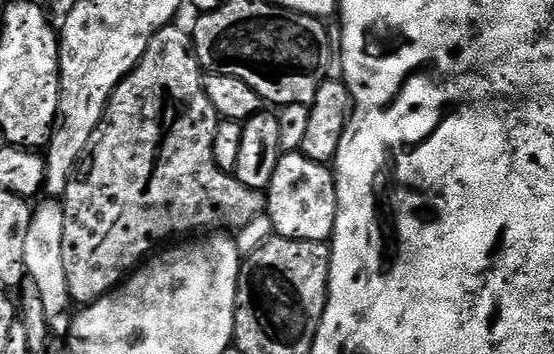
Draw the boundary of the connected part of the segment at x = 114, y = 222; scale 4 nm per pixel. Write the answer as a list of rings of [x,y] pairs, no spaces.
[[[173,24],[160,29],[148,41],[148,47],[139,64],[120,81],[118,88],[114,88],[108,105],[104,108],[102,120],[98,124],[98,128],[94,128],[94,136],[90,136],[90,144],[86,144],[86,152],[80,158],[76,171],[68,180],[68,187],[62,199],[65,217],[64,263],[66,264],[66,280],[70,284],[70,296],[73,303],[97,302],[102,295],[115,290],[117,286],[125,281],[126,276],[131,275],[145,261],[146,256],[151,255],[157,249],[156,242],[164,242],[167,238],[174,237],[175,234],[184,234],[180,236],[191,235],[188,234],[191,230],[200,230],[203,226],[227,228],[229,231],[237,232],[236,230],[242,229],[243,226],[250,225],[259,214],[261,217],[265,213],[265,191],[246,188],[246,184],[242,184],[236,179],[235,173],[218,168],[218,160],[214,152],[214,136],[218,132],[222,119],[216,113],[214,104],[210,104],[210,96],[206,96],[204,91],[205,71],[202,69],[196,55],[196,46],[192,43],[191,33],[187,29],[179,30],[178,26]]]

